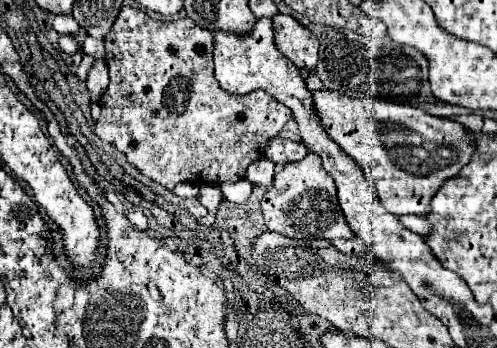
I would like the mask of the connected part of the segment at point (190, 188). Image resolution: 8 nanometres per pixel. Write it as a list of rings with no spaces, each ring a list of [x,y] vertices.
[[[178,184],[172,192],[180,198],[192,198],[192,196],[198,196],[198,186],[196,184]]]

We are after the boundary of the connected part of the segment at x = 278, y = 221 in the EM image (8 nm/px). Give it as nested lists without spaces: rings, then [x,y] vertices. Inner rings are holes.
[[[308,154],[300,162],[286,164],[280,172],[276,170],[272,186],[266,190],[260,202],[266,228],[280,232],[296,240],[312,238],[352,239],[354,232],[349,228],[339,206],[334,180],[327,175],[317,154]]]

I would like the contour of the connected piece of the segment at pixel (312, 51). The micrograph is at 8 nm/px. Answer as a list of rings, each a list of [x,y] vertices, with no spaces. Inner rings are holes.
[[[276,14],[274,18],[274,44],[276,48],[294,62],[296,68],[314,70],[318,62],[318,38],[298,24],[292,16]]]

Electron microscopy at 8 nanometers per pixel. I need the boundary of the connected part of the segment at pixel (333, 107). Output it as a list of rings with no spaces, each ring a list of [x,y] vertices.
[[[330,90],[312,92],[312,96],[316,112],[326,126],[324,130],[346,154],[360,162],[360,168],[390,214],[428,214],[434,194],[446,180],[460,174],[474,152],[474,140],[462,124],[426,114],[410,104],[386,102],[380,98],[352,100]]]

